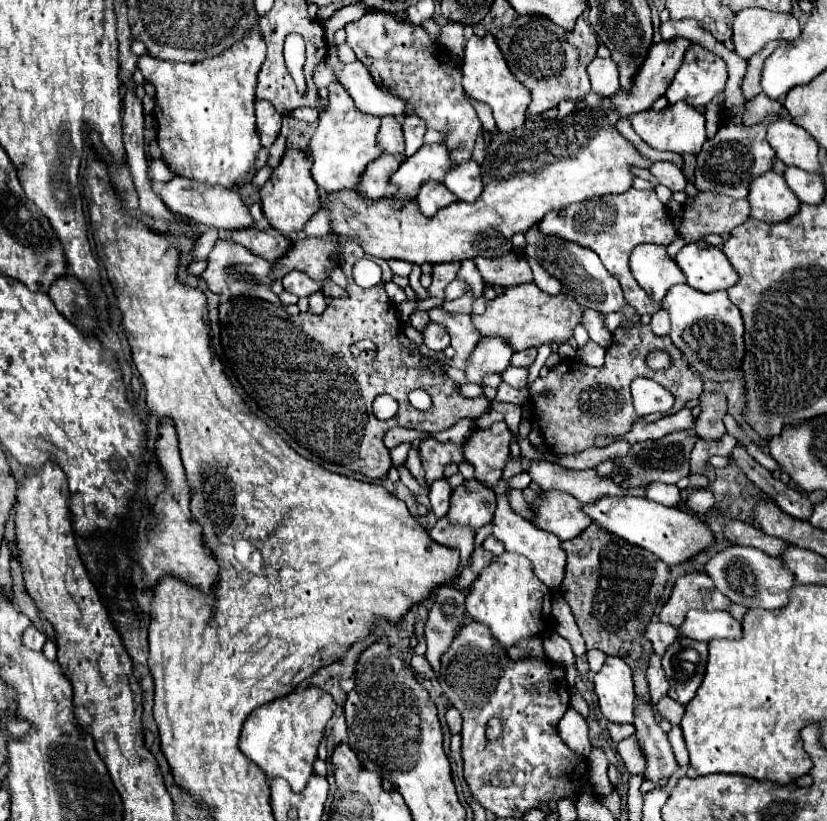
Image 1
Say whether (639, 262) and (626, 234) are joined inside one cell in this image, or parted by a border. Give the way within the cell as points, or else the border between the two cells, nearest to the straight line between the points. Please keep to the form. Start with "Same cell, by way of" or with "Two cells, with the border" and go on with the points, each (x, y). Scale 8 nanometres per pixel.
Two cells, with the border (663, 302), (654, 301), (638, 285), (638, 282), (632, 275), (629, 260), (632, 251), (638, 245), (654, 244), (666, 246)

